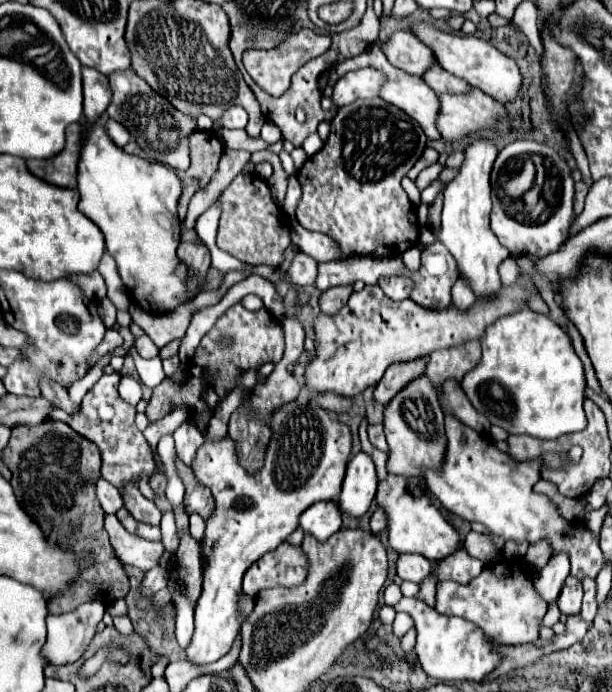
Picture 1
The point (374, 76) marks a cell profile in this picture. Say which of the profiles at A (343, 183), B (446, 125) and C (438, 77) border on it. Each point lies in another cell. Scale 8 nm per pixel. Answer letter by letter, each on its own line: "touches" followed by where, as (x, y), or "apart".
A: touches (346, 104)
B: apart
C: apart

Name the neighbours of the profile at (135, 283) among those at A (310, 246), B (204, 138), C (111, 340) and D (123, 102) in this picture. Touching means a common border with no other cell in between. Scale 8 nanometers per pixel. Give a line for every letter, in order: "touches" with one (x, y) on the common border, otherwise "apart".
A: apart
B: touches (177, 210)
C: apart
D: touches (159, 162)

